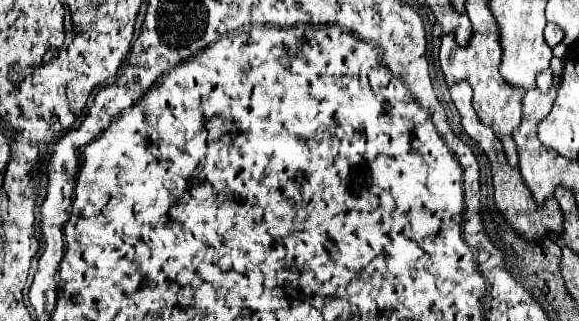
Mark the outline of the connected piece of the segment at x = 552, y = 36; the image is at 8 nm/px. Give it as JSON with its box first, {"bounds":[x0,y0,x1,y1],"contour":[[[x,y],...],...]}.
{"bounds":[544,24,562,48],"contour":[[[546,24],[546,30],[544,30],[544,38],[546,38],[546,44],[550,48],[554,48],[560,40],[562,40],[562,34],[560,34],[560,28],[558,26],[552,26],[552,24]]]}

